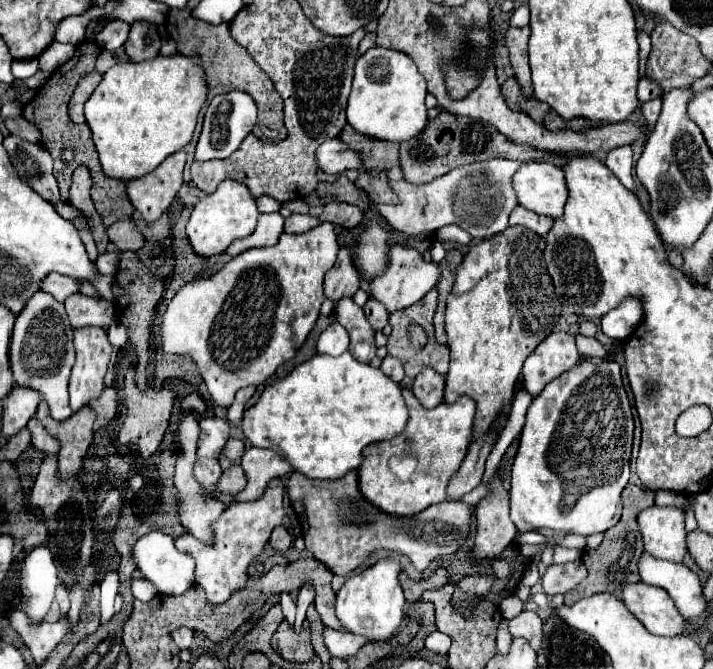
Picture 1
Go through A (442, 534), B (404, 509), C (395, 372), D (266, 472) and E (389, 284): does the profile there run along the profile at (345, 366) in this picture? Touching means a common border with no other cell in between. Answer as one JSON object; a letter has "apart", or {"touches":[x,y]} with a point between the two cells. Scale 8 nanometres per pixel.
{"A":{"touches":[323,479]},"B":{"touches":[391,437]},"C":{"touches":[388,376]},"D":{"touches":[276,453]},"E":"apart"}

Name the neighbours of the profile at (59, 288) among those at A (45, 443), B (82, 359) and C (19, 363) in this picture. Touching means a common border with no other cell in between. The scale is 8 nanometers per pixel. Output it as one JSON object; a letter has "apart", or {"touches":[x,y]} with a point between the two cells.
{"A":"apart","B":"apart","C":{"touches":[52,296]}}

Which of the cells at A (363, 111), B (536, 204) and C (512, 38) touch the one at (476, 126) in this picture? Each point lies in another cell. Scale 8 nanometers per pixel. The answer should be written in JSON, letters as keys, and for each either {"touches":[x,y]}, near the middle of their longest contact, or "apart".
{"A":{"touches":[418,132]},"B":{"touches":[543,160]},"C":"apart"}

